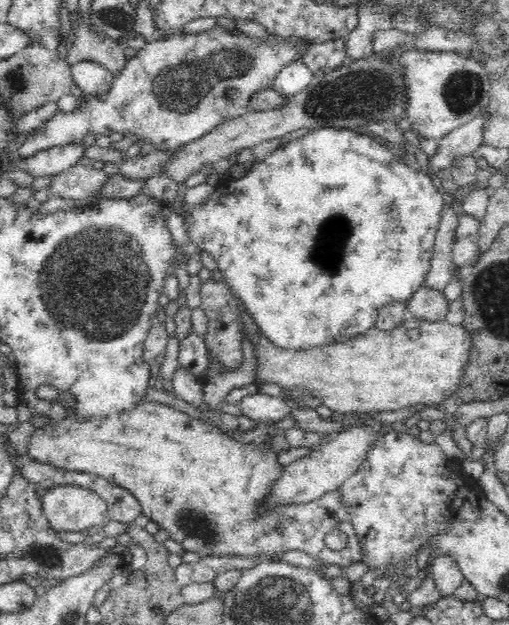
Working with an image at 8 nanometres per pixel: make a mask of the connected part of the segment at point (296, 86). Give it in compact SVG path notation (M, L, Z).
M302 60L285 65L272 83L272 89L277 91L285 100L297 95L309 87L315 74Z

